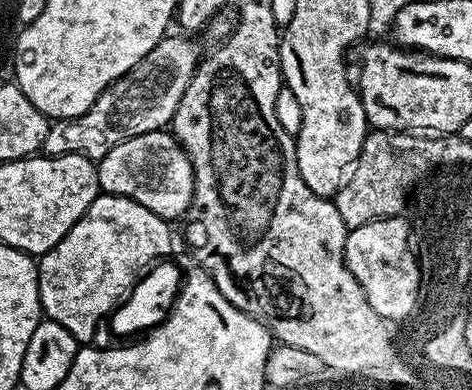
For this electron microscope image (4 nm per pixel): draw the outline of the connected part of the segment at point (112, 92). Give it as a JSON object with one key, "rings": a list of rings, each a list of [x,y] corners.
{"rings":[[[166,35],[142,60],[134,63],[126,75],[111,81],[82,115],[53,120],[48,127],[43,152],[50,157],[82,155],[98,163],[107,153],[114,151],[118,143],[146,135],[155,129],[164,129],[171,122],[202,60],[199,47],[188,38],[191,36],[172,36]]]}

